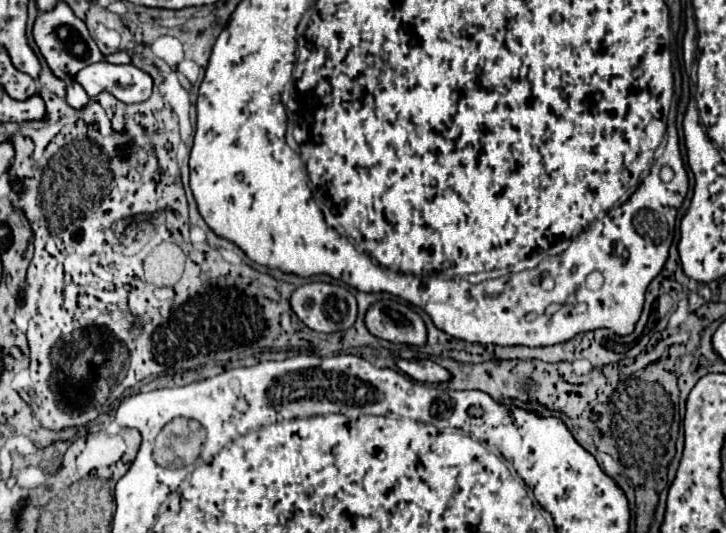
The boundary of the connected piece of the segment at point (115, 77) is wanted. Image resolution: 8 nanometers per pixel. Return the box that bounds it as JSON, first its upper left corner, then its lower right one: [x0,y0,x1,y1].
[77,62,153,102]

